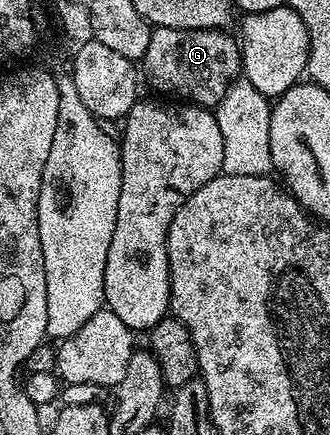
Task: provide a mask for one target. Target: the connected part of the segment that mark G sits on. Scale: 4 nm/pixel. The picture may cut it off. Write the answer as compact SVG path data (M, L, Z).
M155 27L150 36L150 48L146 48L142 59L142 74L148 77L148 82L156 90L164 94L173 94L188 104L205 108L214 108L226 96L233 82L241 77L240 43L235 37L223 30L171 30L170 28Z

